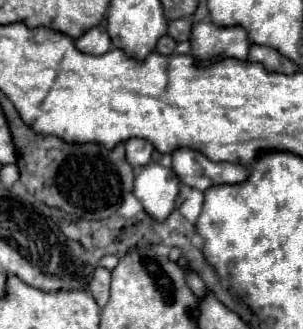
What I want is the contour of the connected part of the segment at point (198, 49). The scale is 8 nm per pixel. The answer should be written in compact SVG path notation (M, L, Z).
M199 21L193 25L191 45L191 55L201 59L203 63L211 63L219 57L235 57L245 61L251 41L241 25L217 27L211 21Z

